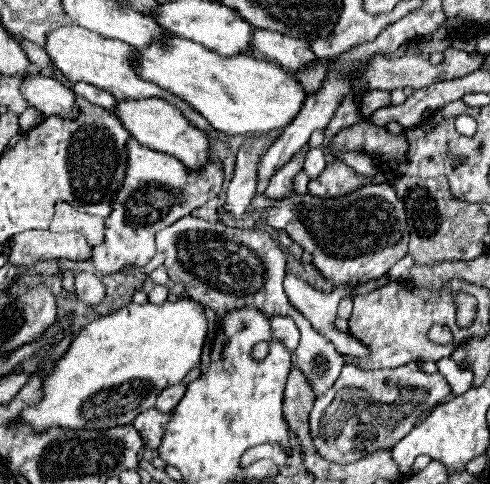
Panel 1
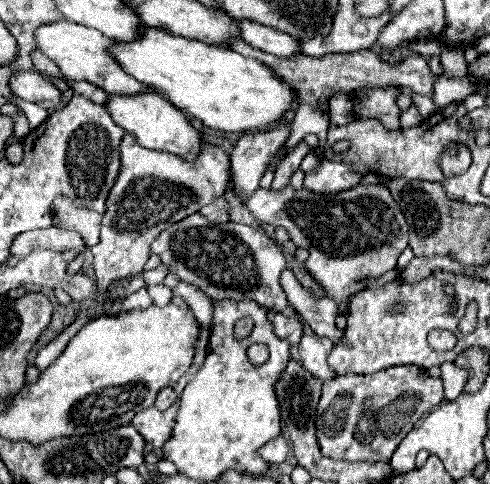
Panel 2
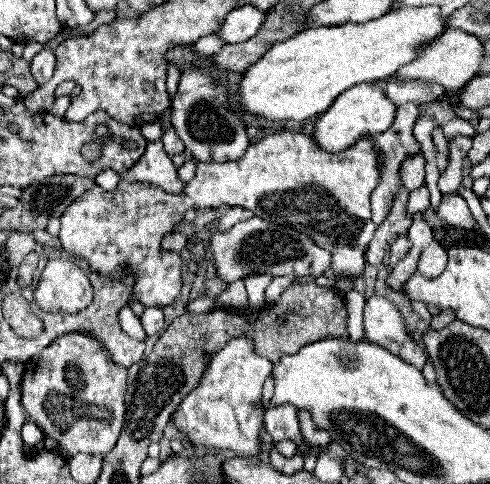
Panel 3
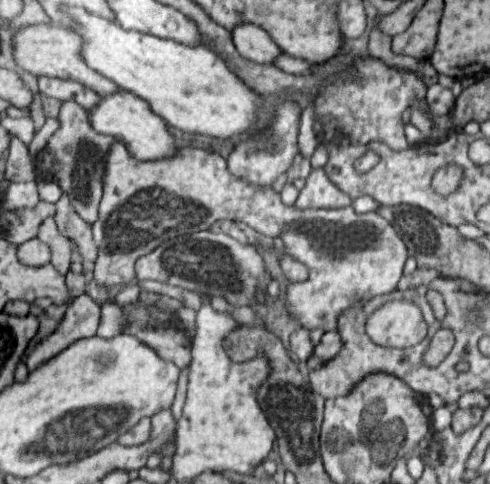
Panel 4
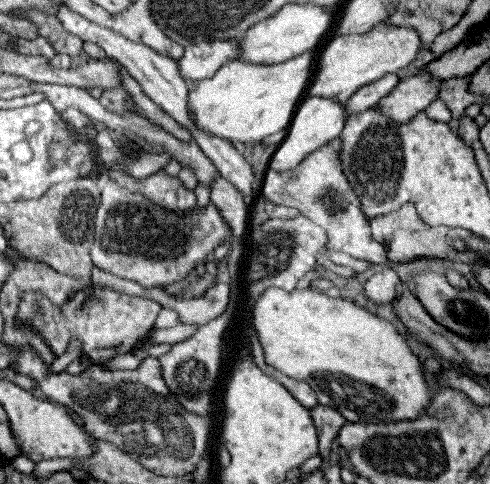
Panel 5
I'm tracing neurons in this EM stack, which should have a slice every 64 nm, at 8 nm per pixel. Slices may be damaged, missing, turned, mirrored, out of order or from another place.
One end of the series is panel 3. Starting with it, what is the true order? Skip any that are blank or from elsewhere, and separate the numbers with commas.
3, 4, 2, 1, 5

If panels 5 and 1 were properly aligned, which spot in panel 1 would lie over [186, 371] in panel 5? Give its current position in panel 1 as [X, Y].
[325, 364]

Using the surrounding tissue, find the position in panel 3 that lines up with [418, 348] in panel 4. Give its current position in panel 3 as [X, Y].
[37, 314]

